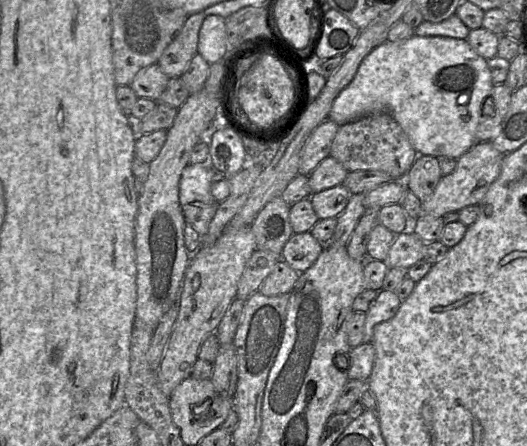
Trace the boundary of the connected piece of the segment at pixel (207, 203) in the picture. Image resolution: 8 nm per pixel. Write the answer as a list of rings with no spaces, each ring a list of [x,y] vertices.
[[[188,164],[181,173],[179,202],[185,218],[194,230],[203,237],[207,234],[219,202],[211,193],[218,174],[208,164]]]

